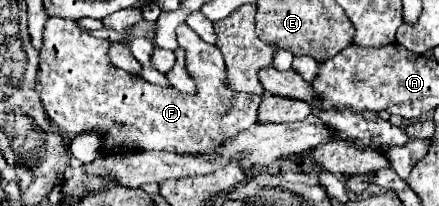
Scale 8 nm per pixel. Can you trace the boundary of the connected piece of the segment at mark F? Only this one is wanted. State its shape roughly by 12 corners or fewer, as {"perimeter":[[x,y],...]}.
{"perimeter":[[48,18],[40,98],[104,152],[216,152],[256,124],[220,50],[176,28],[196,96]]}

